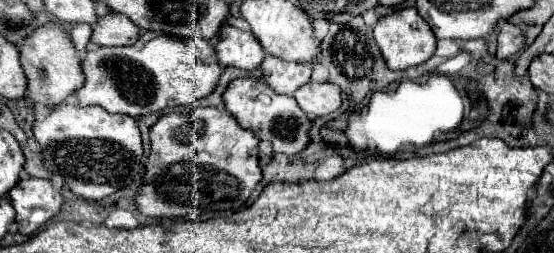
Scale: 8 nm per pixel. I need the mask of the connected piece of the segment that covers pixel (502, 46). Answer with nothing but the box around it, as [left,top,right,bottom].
[496,22,526,58]

